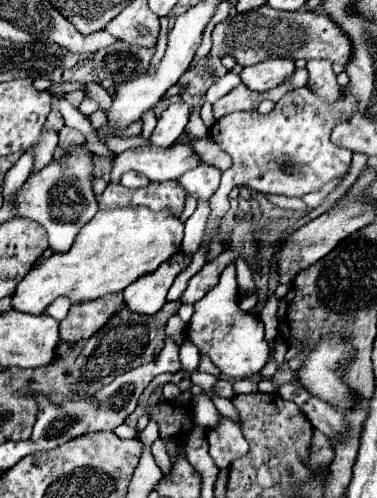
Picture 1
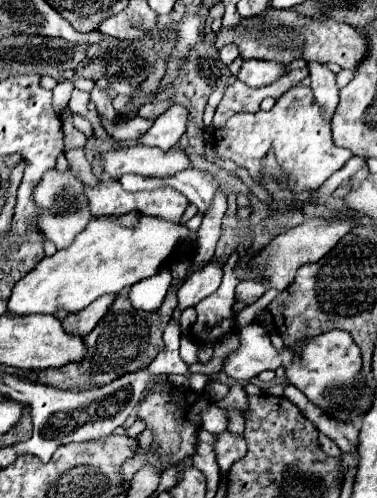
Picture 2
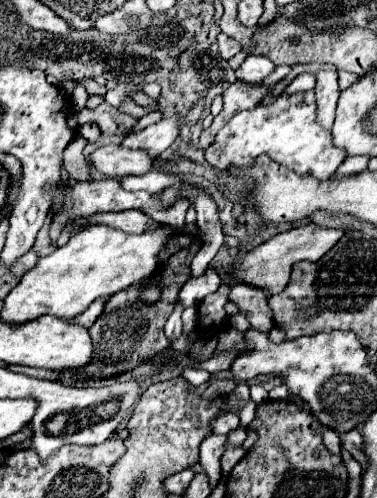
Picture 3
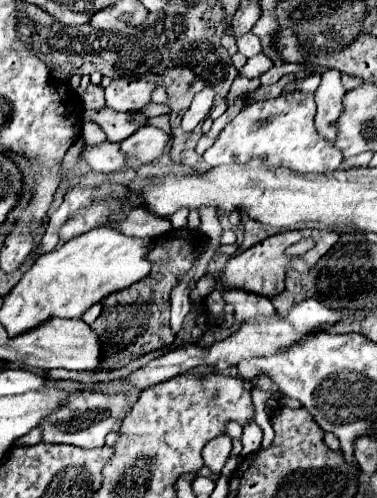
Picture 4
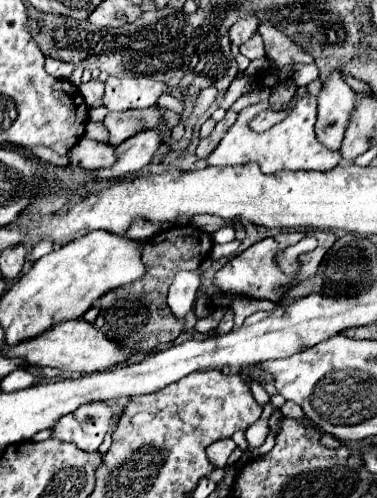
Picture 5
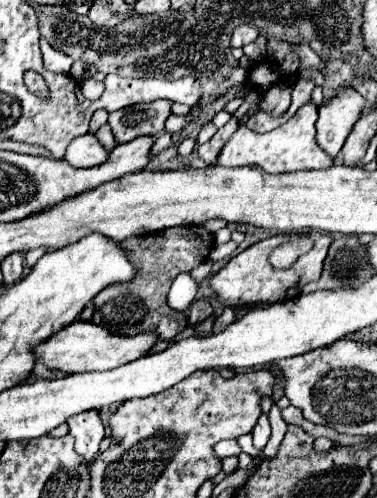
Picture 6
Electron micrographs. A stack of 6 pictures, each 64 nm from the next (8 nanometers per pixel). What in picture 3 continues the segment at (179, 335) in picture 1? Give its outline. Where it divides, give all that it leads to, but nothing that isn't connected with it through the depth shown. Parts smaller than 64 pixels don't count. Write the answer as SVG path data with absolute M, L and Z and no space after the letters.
M208 268L208 272L204 272L204 276L200 276L200 278L190 278L190 280L182 286L178 298L180 298L180 302L184 304L184 308L188 308L188 306L198 306L200 300L204 300L204 296L216 292L218 286L220 286L220 276L218 276L218 272L216 272L214 268Z

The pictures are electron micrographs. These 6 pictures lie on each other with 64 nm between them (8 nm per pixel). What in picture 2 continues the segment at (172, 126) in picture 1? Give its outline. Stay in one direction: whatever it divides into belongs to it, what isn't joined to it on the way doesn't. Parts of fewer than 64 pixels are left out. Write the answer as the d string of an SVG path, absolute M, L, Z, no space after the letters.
M174 104L154 120L152 128L138 138L138 144L170 150L184 134L186 122L188 122L188 110L180 104Z

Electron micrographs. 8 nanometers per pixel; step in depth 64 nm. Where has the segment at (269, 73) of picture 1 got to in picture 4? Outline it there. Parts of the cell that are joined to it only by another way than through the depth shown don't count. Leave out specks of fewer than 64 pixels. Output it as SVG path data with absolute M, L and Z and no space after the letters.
M260 54L260 56L254 56L248 60L248 64L240 70L240 76L246 76L246 78L258 78L260 74L264 74L266 70L270 70L274 64L272 60L268 60L268 56Z

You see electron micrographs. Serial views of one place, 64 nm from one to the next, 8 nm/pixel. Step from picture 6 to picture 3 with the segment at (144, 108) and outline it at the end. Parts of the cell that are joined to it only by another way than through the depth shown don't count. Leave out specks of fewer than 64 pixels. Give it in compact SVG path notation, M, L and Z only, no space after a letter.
M102 102L95 109L83 109L77 113L77 121L79 125L96 123L100 126L102 134L106 134L106 136L126 136L138 122L136 118L120 112L118 108L110 106L108 102Z

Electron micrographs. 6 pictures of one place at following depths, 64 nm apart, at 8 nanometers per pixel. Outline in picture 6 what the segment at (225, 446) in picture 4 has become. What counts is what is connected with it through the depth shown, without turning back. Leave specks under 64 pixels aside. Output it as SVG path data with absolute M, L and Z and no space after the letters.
M224 440L224 442L218 442L216 446L214 446L214 452L216 452L216 456L238 456L240 452L242 452L242 448L238 446L238 442L236 440Z

